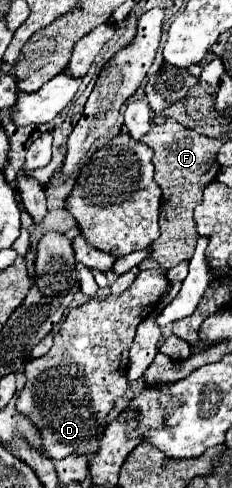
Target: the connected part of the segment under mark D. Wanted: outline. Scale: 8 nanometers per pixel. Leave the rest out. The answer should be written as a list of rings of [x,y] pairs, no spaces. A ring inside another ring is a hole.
[[[142,270],[126,292],[96,296],[84,306],[70,310],[54,336],[50,352],[26,364],[28,382],[16,406],[40,428],[44,440],[42,452],[50,454],[50,458],[62,460],[74,452],[96,452],[104,434],[104,422],[128,388],[128,350],[136,326],[154,312],[166,284],[168,278],[156,270]]]

